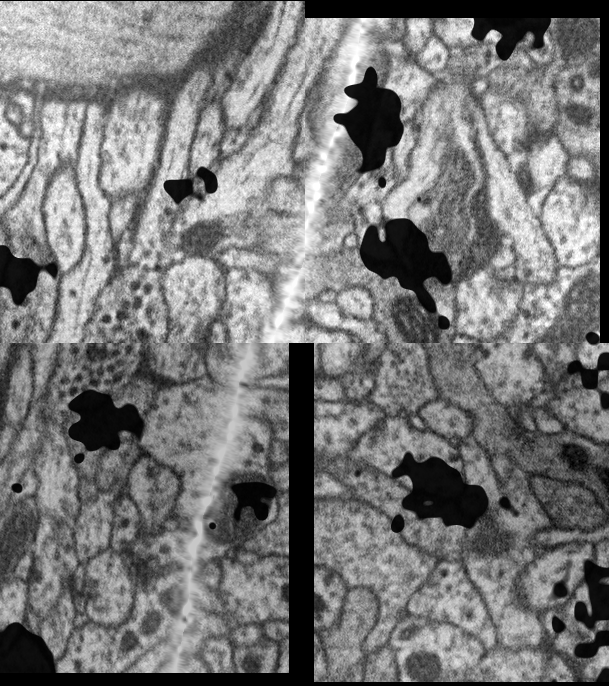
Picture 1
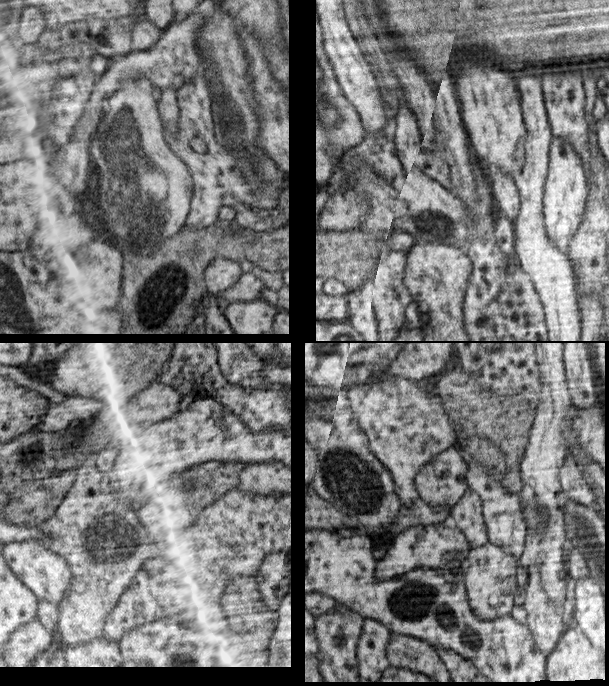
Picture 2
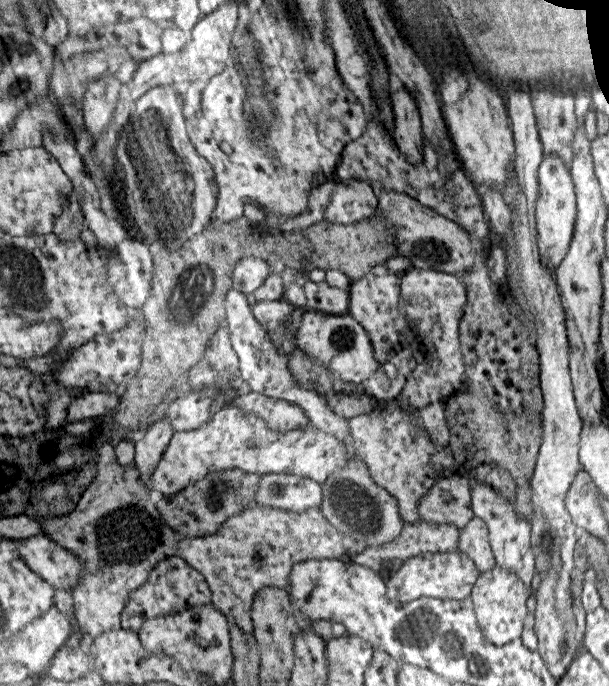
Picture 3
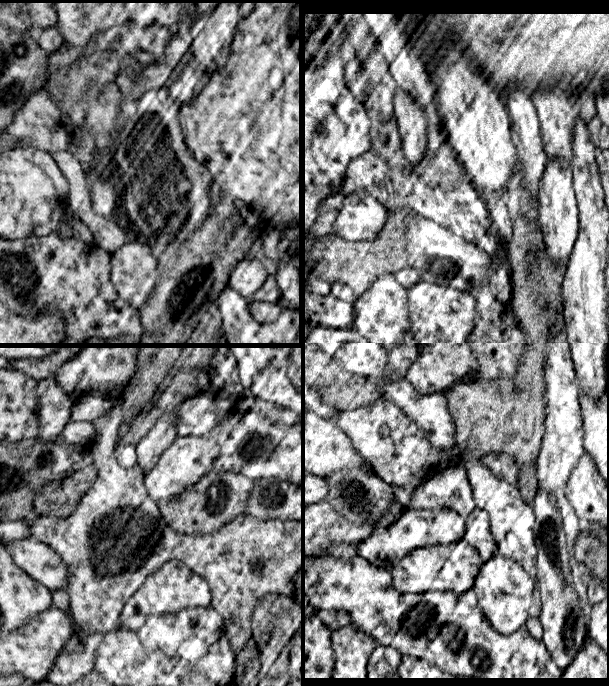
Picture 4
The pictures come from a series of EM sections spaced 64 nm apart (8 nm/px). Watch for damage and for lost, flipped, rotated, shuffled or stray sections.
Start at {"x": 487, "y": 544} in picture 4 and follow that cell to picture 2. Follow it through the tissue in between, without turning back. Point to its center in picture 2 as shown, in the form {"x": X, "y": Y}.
{"x": 466, "y": 515}

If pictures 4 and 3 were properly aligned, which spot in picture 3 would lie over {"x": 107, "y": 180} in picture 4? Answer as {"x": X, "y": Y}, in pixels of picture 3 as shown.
{"x": 113, "y": 177}

